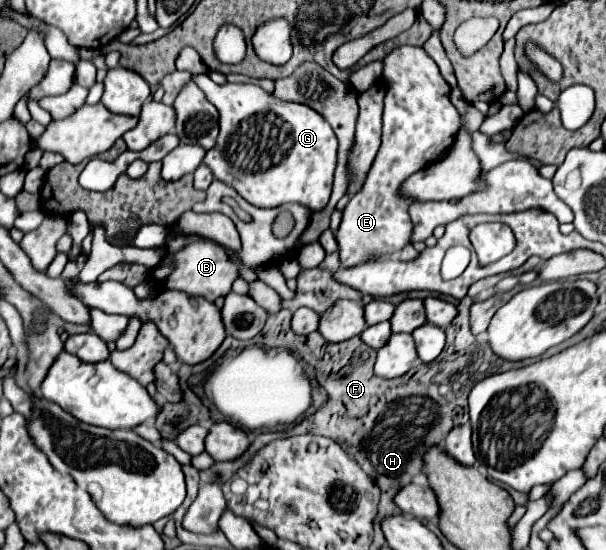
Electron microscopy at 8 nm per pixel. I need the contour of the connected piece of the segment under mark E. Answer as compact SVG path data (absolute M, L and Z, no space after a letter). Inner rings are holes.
M400 46L382 64L382 82L386 86L382 146L360 192L344 208L342 224L336 232L344 268L388 258L410 242L412 222L408 206L412 200L402 200L398 188L410 174L436 162L452 146L460 128L458 112L450 102L450 86L440 76L436 62L422 48Z

